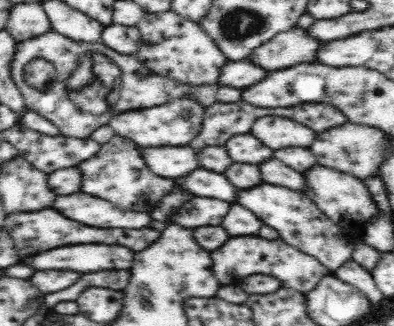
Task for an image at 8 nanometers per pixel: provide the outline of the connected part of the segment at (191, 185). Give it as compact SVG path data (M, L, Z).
M196 169L190 175L176 179L176 189L178 187L198 197L212 197L222 201L234 201L238 193L238 189L234 189L234 185L230 185L224 175L206 169Z

